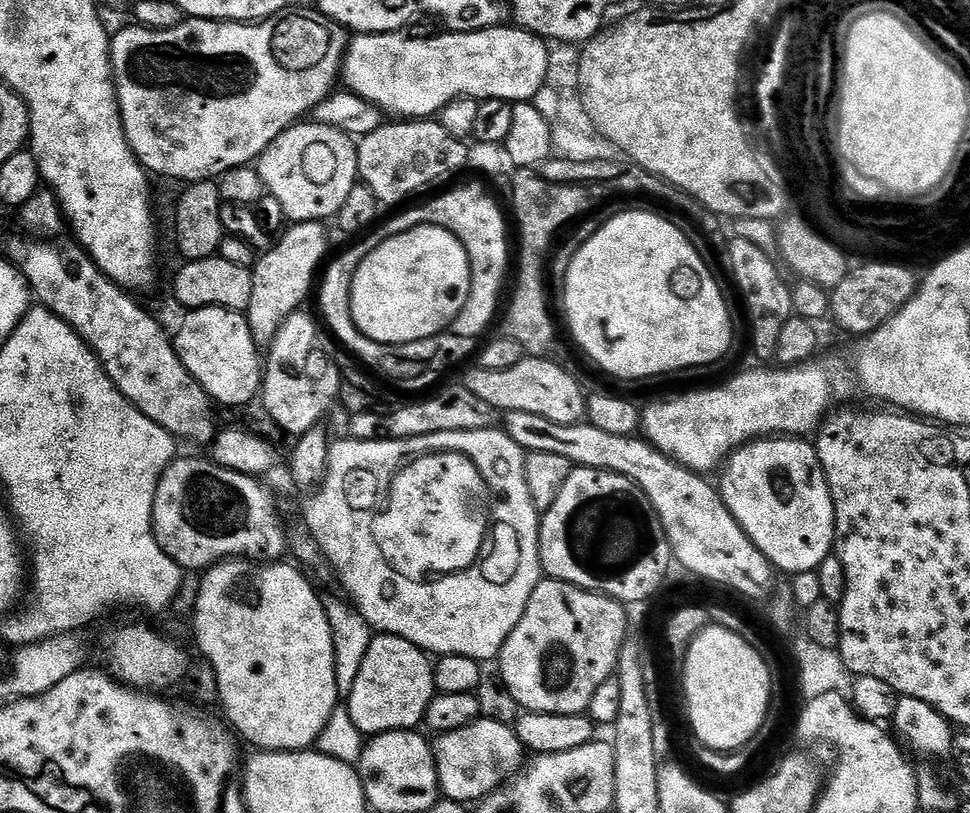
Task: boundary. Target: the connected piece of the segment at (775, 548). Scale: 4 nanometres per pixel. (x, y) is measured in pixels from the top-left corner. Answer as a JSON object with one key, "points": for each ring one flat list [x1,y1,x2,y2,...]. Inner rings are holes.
{"points":[[765,437,736,449,725,461,720,474,718,491,724,505,742,526,744,533,777,571,797,574,815,571,832,550,830,524,822,512,814,510,820,502,820,494,812,480,815,447,799,437]]}

